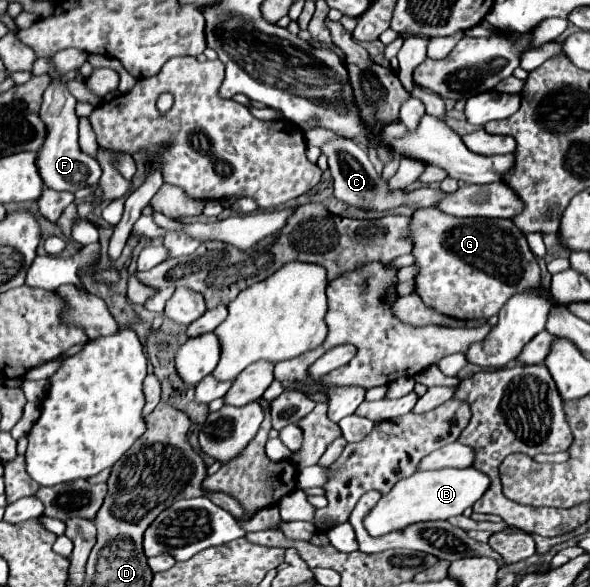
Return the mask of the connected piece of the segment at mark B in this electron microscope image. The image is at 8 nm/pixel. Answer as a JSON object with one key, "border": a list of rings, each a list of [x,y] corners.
{"border":[[[473,467],[417,471],[411,477],[397,481],[395,487],[387,495],[383,495],[379,503],[367,513],[363,525],[371,537],[381,537],[391,531],[405,529],[405,525],[449,519],[471,507],[487,491],[487,487],[489,487],[489,479]]]}

